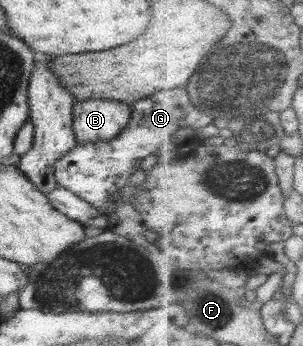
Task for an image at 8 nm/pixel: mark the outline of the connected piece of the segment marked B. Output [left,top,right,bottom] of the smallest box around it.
[72,98,131,143]

